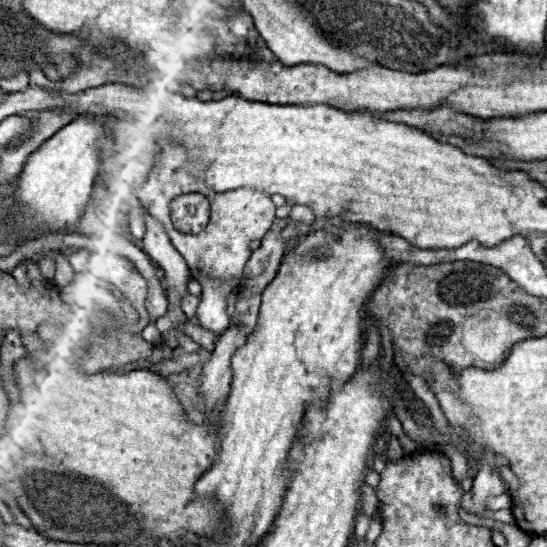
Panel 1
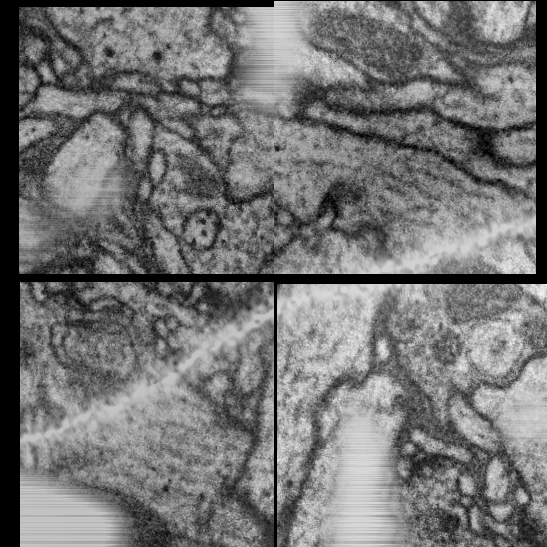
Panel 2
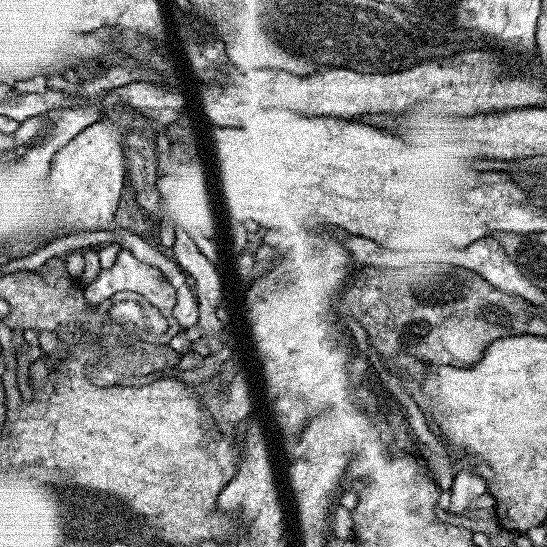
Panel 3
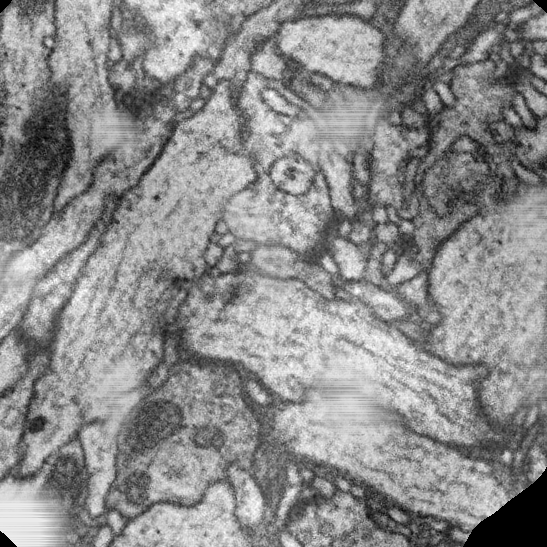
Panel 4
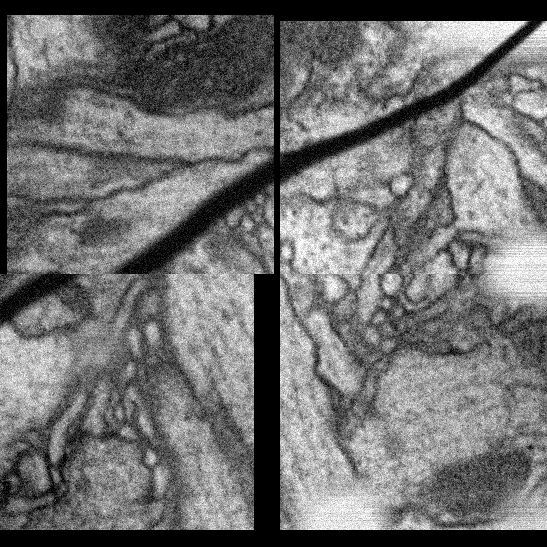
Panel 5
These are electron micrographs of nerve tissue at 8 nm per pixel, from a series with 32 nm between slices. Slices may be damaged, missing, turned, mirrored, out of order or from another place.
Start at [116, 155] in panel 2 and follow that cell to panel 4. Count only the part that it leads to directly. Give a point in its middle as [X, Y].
[348, 50]

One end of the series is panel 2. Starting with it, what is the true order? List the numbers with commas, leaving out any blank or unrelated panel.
2, 4, 1, 3, 5

